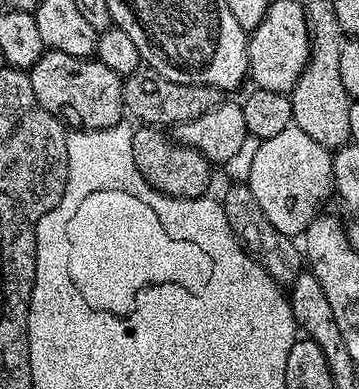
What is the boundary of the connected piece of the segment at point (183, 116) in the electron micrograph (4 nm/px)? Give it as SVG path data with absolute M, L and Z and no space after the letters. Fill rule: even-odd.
M146 67L135 69L123 77L124 110L136 122L139 120L139 123L147 127L174 127L192 121L205 115L205 111L217 107L220 100L220 90L208 85L173 83L173 79L165 79L160 73Z

